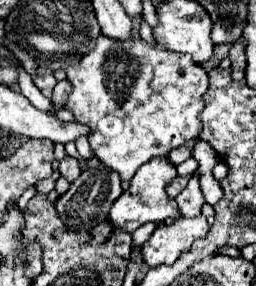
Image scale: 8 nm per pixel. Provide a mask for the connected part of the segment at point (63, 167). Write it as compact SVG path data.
M67 156L67 158L63 158L61 164L59 164L59 172L61 172L61 176L65 176L67 180L75 180L75 178L81 174L81 168L79 168L79 162L77 162L75 158Z

